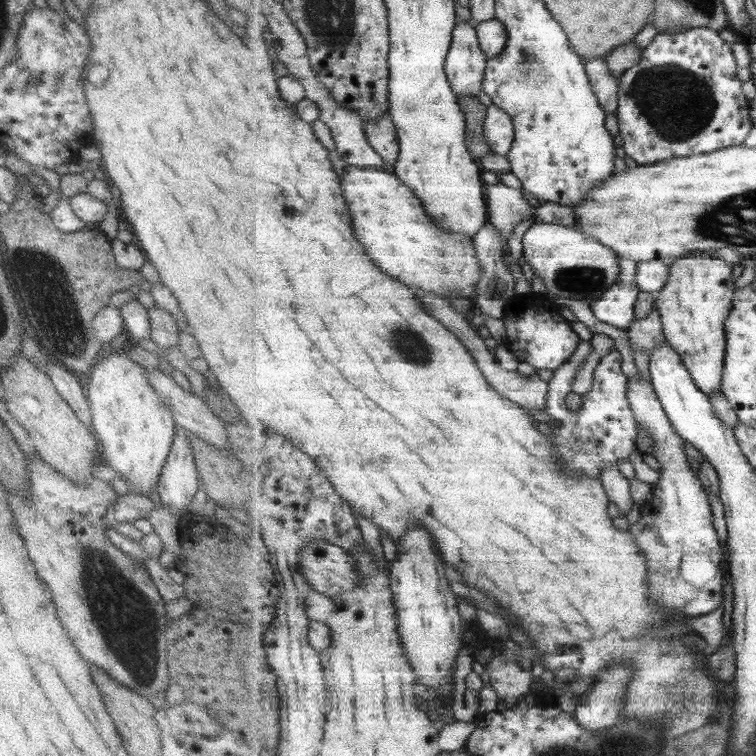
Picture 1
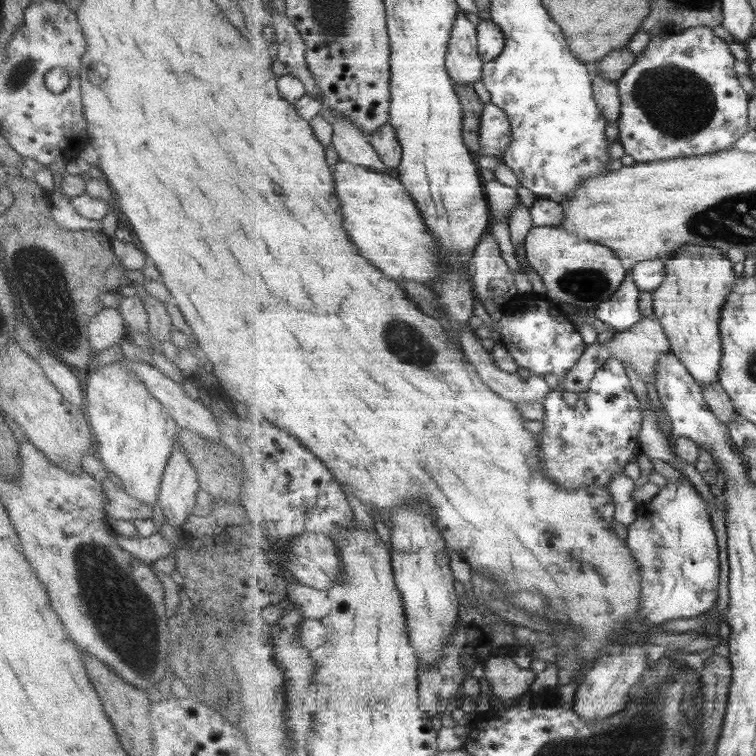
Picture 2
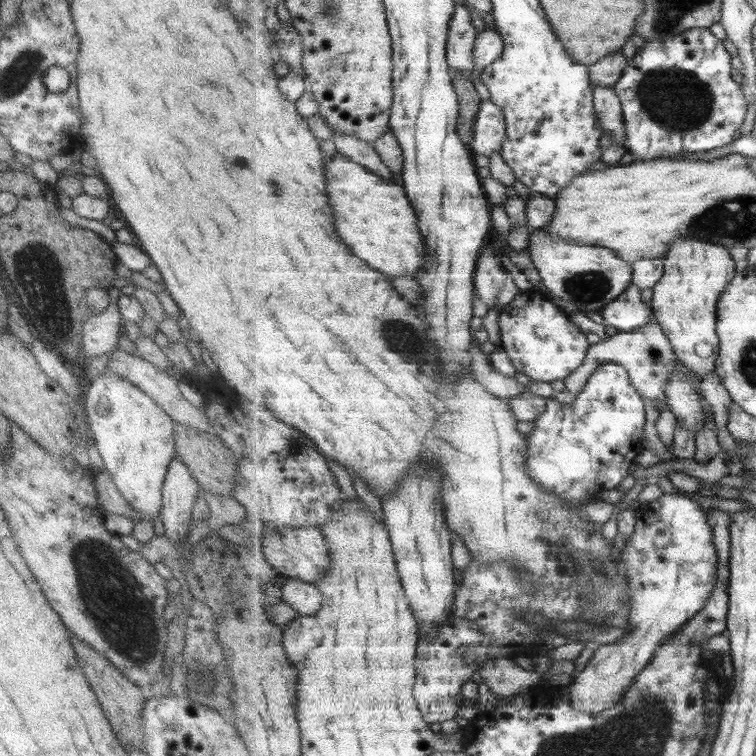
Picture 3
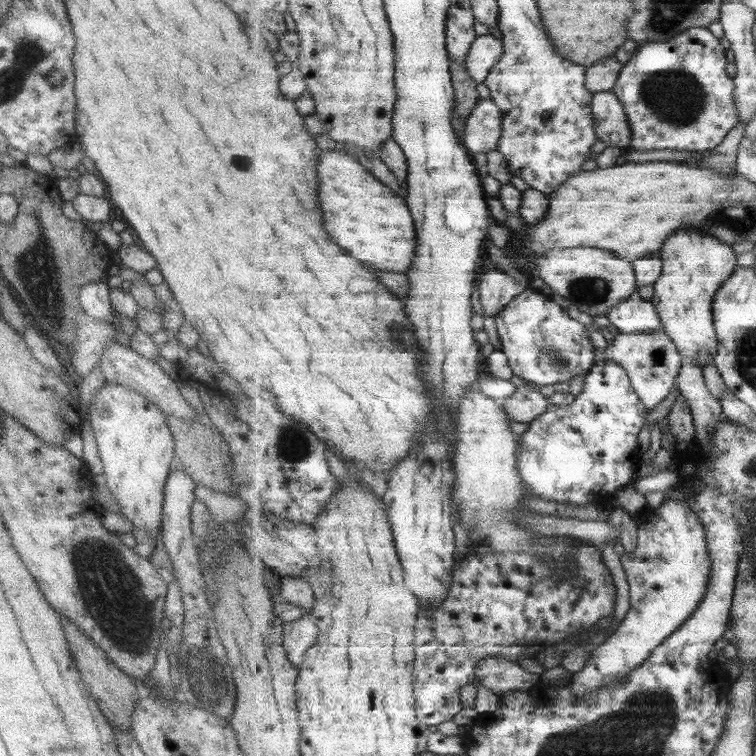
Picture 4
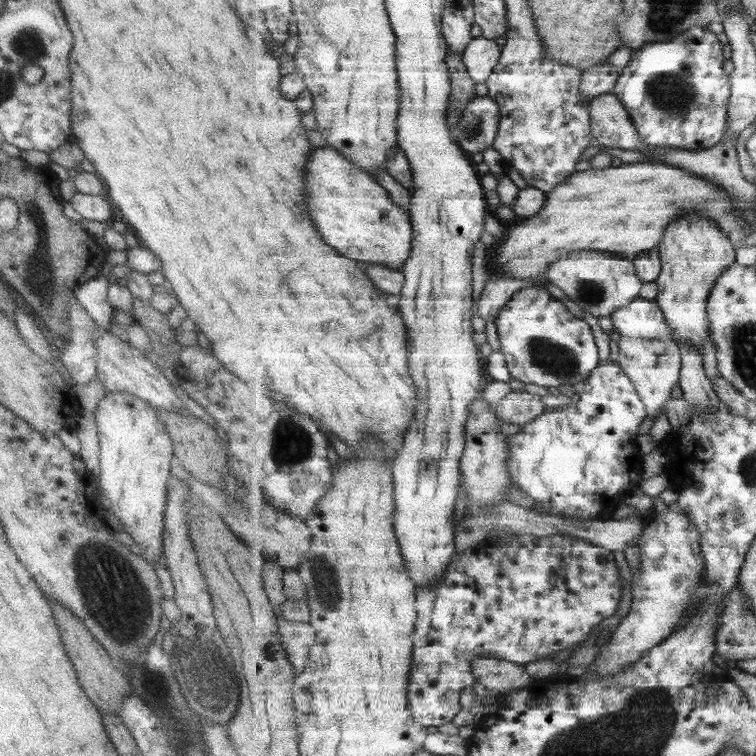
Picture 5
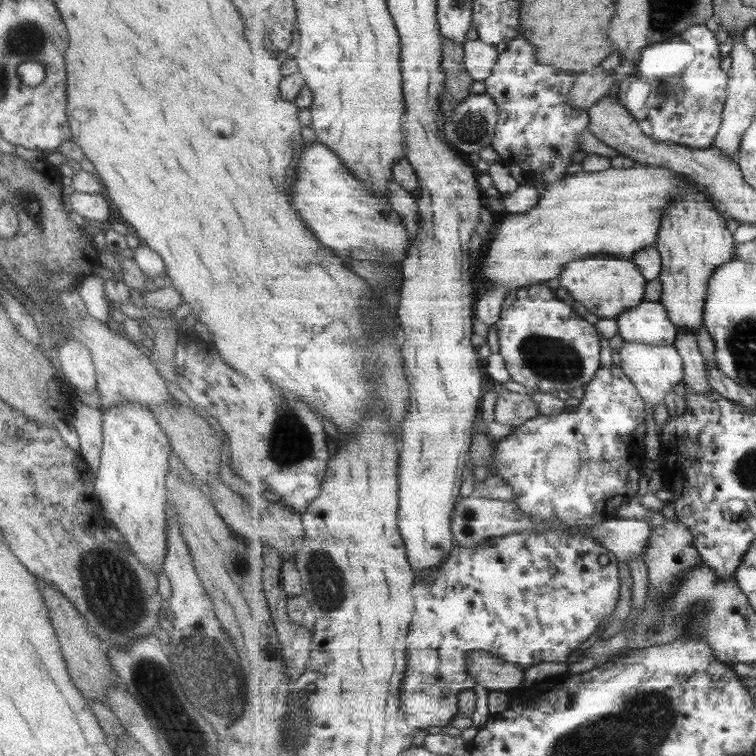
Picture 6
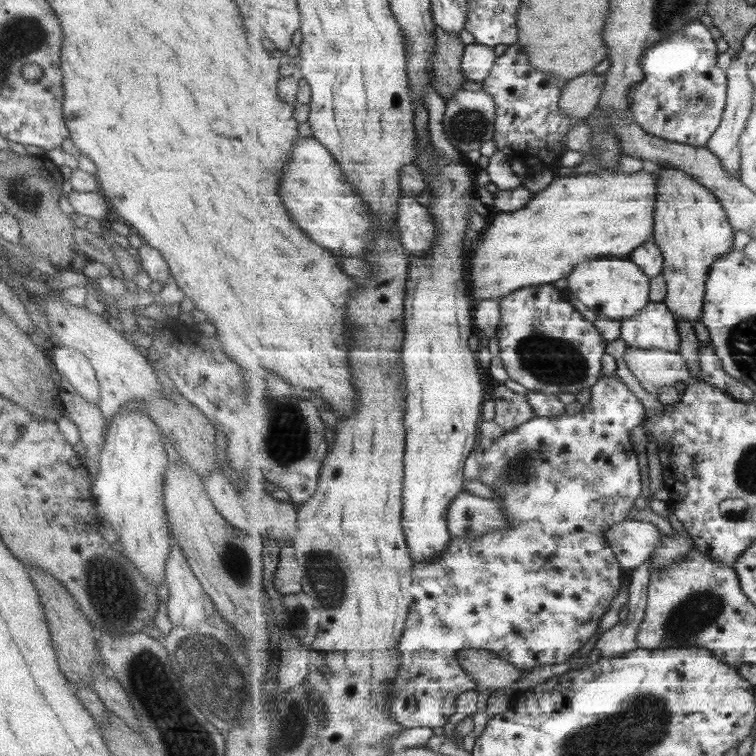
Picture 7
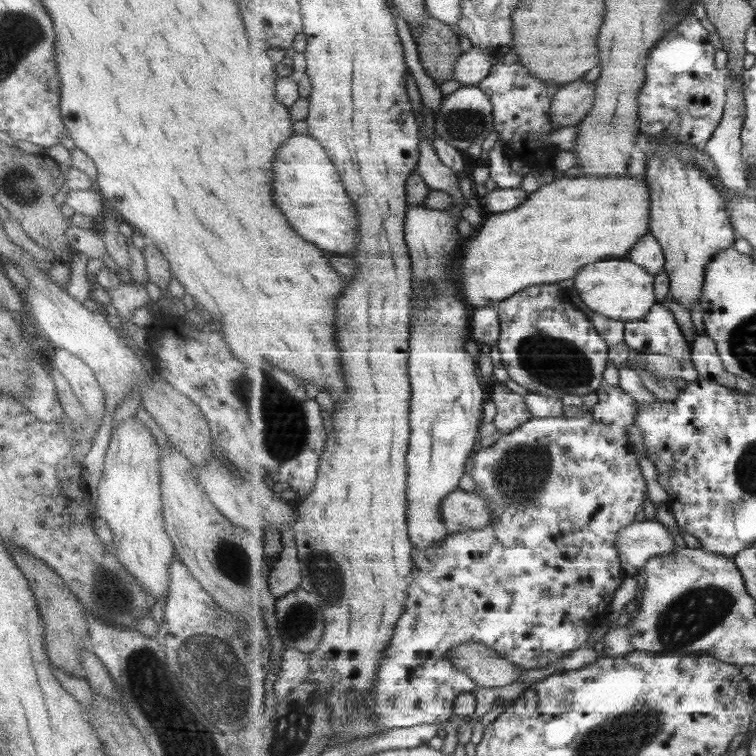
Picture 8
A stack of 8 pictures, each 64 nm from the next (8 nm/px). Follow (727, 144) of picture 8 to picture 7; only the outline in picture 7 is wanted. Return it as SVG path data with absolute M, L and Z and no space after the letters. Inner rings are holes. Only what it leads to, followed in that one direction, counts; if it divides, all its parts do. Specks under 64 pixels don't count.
M746 52L739 57L732 58L731 65L727 68L728 73L728 99L726 110L723 114L722 125L711 137L709 147L713 154L723 161L725 168L734 179L740 179L742 161L742 136L746 126L749 124L751 113L753 113L753 100L755 94L755 83L750 77L749 64L745 61Z

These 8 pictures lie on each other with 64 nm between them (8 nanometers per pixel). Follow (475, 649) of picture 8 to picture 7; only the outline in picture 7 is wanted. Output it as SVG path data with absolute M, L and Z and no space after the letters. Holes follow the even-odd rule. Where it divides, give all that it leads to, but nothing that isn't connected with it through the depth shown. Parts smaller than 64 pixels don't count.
M466 648L458 653L461 666L479 685L489 690L500 691L519 682L524 672L507 662L494 651L483 648Z

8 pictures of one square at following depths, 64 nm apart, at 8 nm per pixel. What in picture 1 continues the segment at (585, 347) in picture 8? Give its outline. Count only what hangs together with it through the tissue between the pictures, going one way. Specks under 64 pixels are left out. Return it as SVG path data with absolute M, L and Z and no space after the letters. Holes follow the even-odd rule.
M529 293L526 296L515 296L506 306L504 318L507 326L507 347L520 362L527 362L536 370L548 370L553 373L559 370L568 358L575 354L581 340L571 328L571 322L563 318L560 305L553 305L541 293Z

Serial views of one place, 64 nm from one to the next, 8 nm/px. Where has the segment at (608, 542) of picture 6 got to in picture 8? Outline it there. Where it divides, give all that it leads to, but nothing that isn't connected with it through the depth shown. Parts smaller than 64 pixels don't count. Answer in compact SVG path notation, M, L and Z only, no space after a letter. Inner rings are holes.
M657 520L633 521L617 535L619 558L628 575L638 574L653 557L677 550L666 525Z

